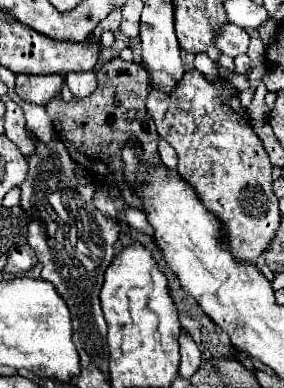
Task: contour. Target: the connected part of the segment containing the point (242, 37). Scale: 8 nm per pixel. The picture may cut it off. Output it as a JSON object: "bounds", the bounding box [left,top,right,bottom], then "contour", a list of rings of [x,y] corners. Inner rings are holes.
{"bounds":[217,24,251,58],"contour":[[[225,24],[225,26],[221,26],[221,32],[217,32],[217,46],[221,48],[223,54],[227,54],[231,58],[235,58],[239,54],[247,54],[249,40],[251,40],[251,36],[233,24]]]}

